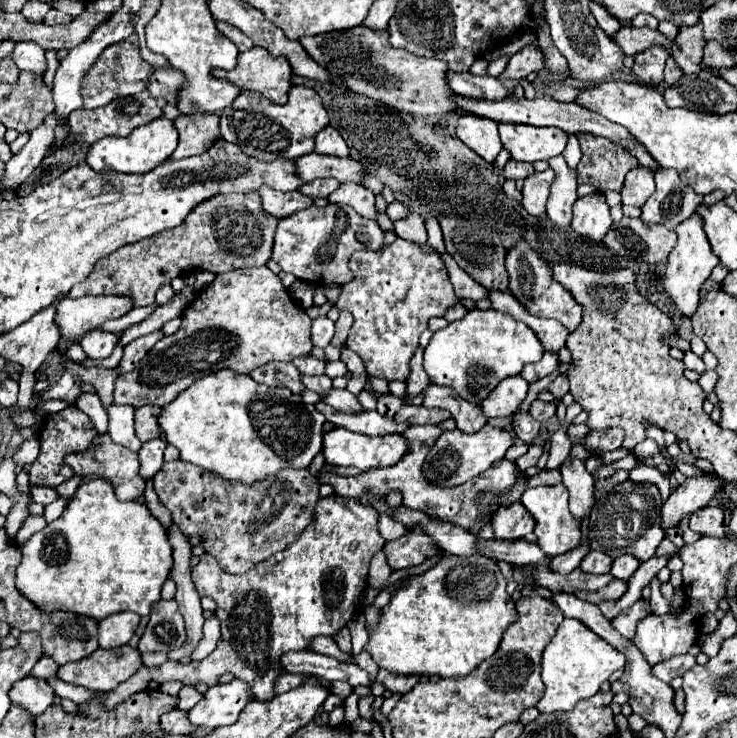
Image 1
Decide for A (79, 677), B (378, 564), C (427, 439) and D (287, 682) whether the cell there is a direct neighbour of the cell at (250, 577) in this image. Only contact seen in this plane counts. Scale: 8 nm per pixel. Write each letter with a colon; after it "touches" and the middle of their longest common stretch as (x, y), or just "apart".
A: touches (126, 679)
B: touches (369, 566)
C: touches (348, 496)
D: touches (274, 682)

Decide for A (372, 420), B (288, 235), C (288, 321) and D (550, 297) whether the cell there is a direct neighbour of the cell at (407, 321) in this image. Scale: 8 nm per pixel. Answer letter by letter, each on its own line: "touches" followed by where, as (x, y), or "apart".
A: apart
B: touches (351, 257)
C: apart
D: apart

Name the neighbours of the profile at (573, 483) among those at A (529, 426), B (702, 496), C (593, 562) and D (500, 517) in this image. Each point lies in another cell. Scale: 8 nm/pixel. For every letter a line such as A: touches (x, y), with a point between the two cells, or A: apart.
A: apart
B: apart
C: apart
D: apart

